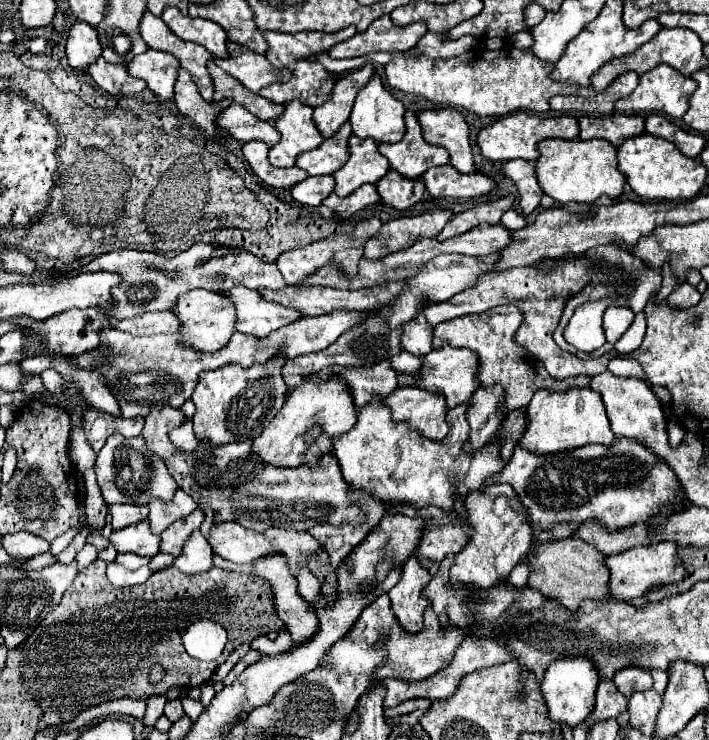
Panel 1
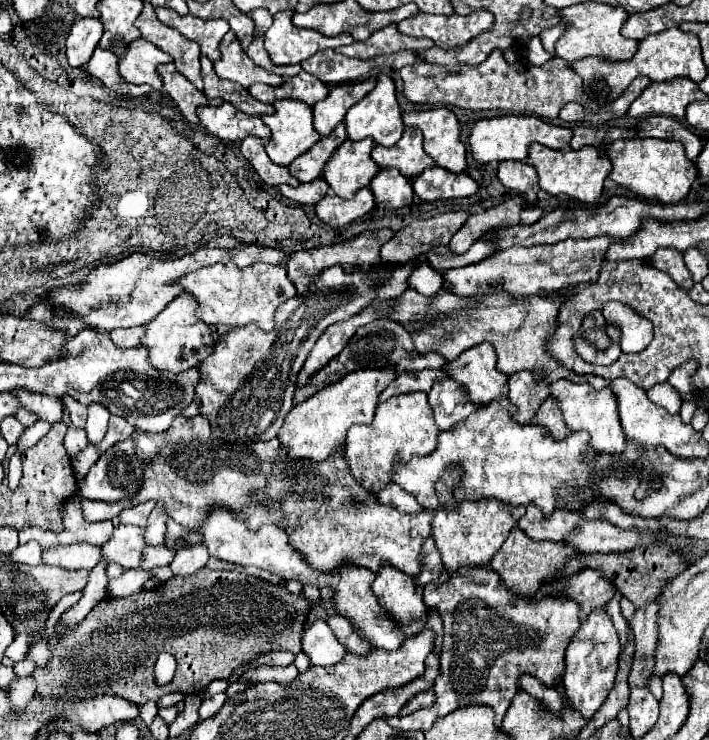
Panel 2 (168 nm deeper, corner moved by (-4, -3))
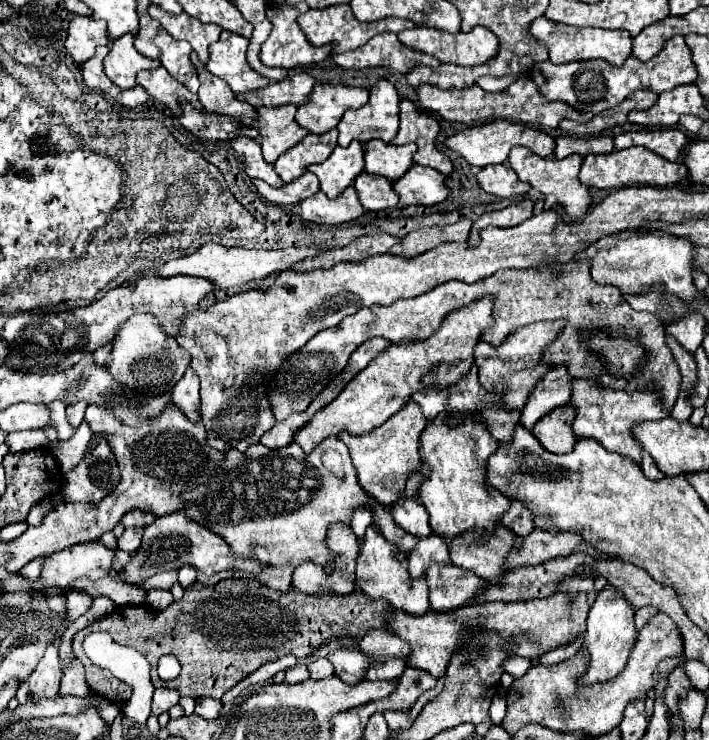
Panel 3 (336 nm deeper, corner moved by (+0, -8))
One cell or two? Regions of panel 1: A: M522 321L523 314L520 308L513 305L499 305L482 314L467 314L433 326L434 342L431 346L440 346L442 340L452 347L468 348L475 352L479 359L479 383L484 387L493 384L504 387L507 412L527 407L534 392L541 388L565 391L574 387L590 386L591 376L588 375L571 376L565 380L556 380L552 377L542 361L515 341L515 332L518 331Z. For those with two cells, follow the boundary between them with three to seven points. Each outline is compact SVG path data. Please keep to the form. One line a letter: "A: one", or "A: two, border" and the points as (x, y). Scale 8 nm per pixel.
A: one

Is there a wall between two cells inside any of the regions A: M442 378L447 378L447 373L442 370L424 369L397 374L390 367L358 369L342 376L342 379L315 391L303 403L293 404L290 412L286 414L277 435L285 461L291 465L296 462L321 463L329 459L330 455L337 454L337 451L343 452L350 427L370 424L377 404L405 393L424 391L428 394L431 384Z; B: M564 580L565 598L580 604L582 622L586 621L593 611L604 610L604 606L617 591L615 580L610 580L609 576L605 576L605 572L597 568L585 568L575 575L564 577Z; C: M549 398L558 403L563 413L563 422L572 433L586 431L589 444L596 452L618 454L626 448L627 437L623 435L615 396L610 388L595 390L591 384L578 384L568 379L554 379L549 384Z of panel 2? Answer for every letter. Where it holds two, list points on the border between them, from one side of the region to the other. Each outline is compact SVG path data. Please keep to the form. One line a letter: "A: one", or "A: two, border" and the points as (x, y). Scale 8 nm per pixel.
A: two, border (397, 374), (379, 393), (376, 400), (377, 403)
B: one
C: one

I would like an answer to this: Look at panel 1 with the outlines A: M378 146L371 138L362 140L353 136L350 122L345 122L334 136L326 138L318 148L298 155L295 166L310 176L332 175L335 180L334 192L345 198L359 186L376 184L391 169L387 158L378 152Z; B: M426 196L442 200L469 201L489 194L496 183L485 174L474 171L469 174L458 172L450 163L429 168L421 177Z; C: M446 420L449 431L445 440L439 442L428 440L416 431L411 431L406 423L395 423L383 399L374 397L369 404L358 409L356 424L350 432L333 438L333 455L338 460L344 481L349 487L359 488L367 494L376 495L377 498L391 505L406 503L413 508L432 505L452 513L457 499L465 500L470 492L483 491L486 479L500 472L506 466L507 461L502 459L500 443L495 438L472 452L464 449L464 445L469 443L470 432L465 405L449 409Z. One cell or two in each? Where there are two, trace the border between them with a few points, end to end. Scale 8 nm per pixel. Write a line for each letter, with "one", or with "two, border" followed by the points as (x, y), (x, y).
A: two, border (351, 134), (347, 140), (347, 159), (338, 169), (330, 174)
B: one
C: one

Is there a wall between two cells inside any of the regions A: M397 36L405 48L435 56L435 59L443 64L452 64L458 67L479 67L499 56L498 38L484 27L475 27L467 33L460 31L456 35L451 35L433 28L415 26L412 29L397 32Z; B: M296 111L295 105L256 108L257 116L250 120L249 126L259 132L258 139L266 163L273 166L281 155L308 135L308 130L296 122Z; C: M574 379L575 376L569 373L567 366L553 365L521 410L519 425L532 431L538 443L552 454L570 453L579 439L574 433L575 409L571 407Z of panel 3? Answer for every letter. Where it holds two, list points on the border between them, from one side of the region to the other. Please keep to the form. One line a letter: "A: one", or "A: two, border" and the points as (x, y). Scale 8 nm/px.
A: one
B: one
C: two, border (570, 403), (546, 413), (531, 430)

